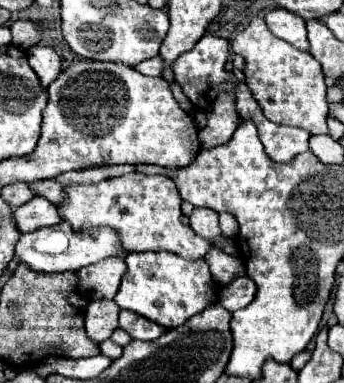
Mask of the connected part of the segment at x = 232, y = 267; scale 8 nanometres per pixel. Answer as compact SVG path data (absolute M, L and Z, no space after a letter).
M210 249L206 253L206 259L210 263L210 273L220 285L228 285L238 275L246 275L246 265L240 257L232 257L220 249Z

